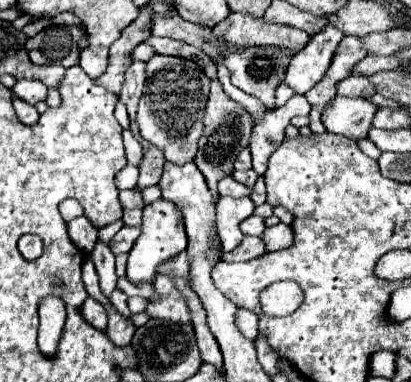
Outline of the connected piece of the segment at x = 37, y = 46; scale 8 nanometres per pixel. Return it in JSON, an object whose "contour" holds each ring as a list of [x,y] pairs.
{"contour":[[[51,26],[29,38],[25,48],[33,64],[63,64],[65,68],[79,62],[79,40],[85,32],[79,26]]]}

